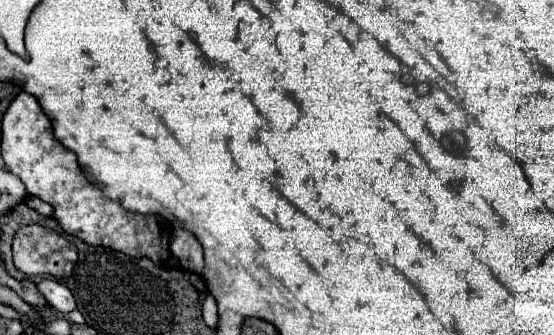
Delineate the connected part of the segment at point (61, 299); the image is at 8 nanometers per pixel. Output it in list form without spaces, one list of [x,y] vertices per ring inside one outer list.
[[[42,279],[38,283],[38,291],[44,295],[48,305],[58,309],[60,313],[70,313],[72,309],[76,309],[76,301],[72,293],[68,291],[68,287],[58,283],[56,279]]]

